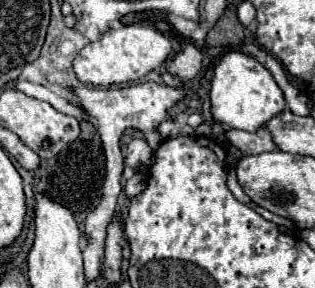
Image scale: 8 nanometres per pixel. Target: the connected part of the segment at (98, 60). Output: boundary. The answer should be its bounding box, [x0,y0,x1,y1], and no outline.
[74,25,170,87]

